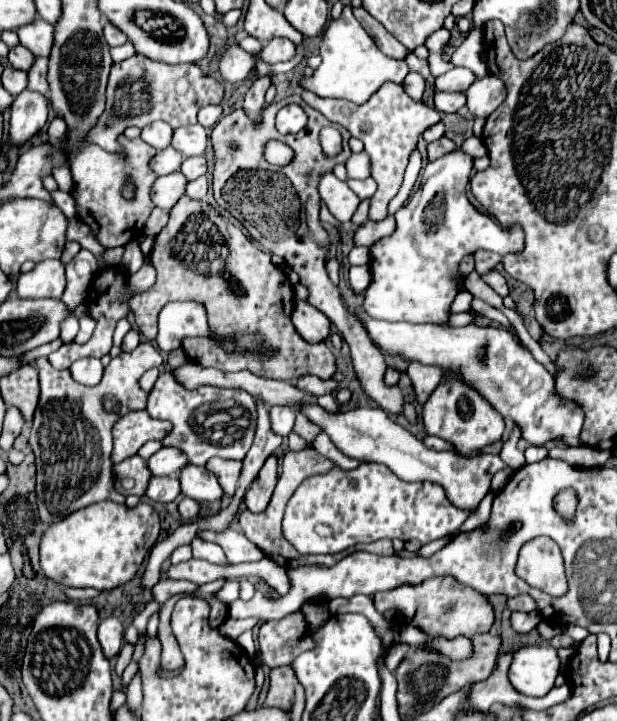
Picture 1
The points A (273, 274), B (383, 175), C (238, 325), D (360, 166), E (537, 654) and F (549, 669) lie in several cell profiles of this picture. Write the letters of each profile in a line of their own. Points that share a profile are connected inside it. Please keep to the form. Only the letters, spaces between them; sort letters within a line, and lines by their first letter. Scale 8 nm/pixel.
A C
B
D
E F

